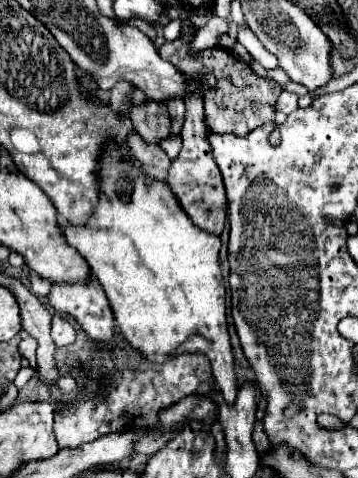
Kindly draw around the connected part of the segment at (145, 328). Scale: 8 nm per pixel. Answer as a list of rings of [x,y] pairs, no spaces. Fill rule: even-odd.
[[[115,145],[107,147],[101,159],[99,175],[101,199],[95,207],[95,213],[89,217],[85,227],[65,227],[63,233],[67,243],[85,257],[91,273],[101,283],[115,313],[117,327],[123,331],[127,343],[147,361],[159,361],[161,355],[169,353],[203,353],[211,361],[223,399],[227,403],[235,403],[239,385],[235,375],[235,355],[227,333],[225,287],[217,261],[221,247],[219,237],[195,227],[179,207],[179,201],[171,189],[159,179],[149,183],[149,177],[143,173],[143,169],[125,163]]]

